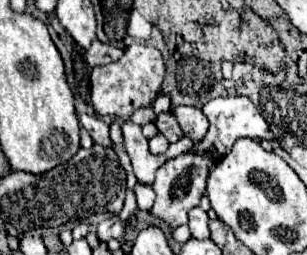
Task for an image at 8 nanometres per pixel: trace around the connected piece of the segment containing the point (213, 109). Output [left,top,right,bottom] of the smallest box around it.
[195,96,275,158]

